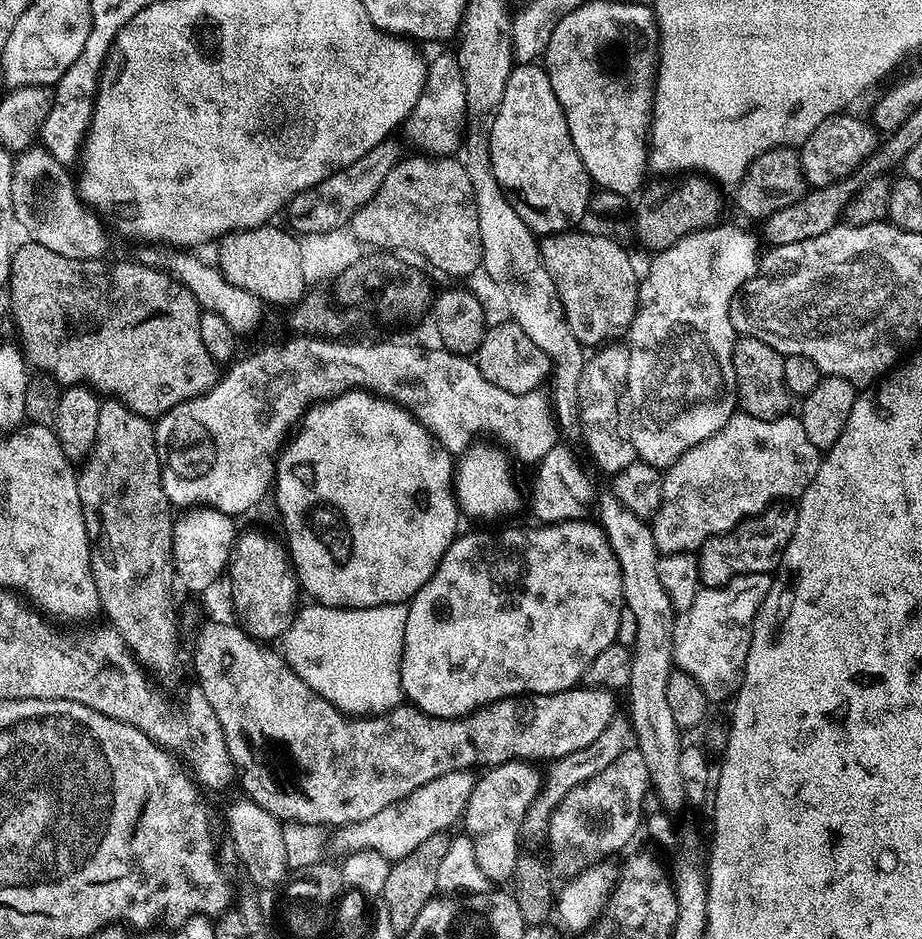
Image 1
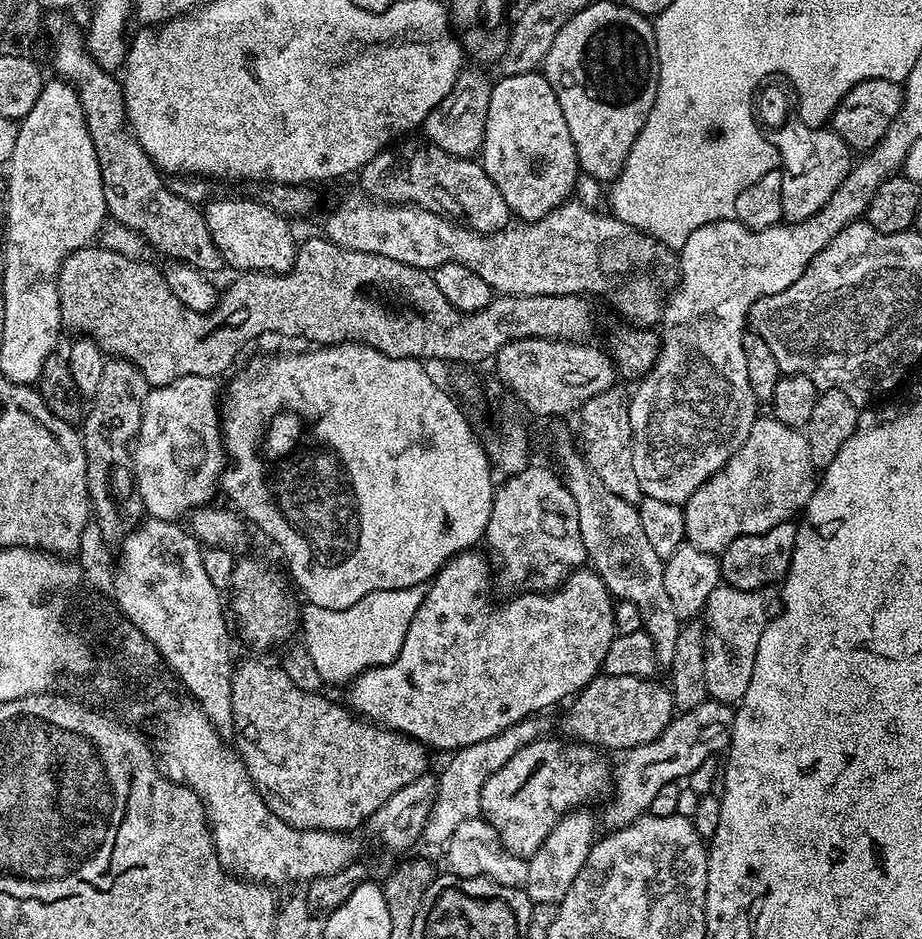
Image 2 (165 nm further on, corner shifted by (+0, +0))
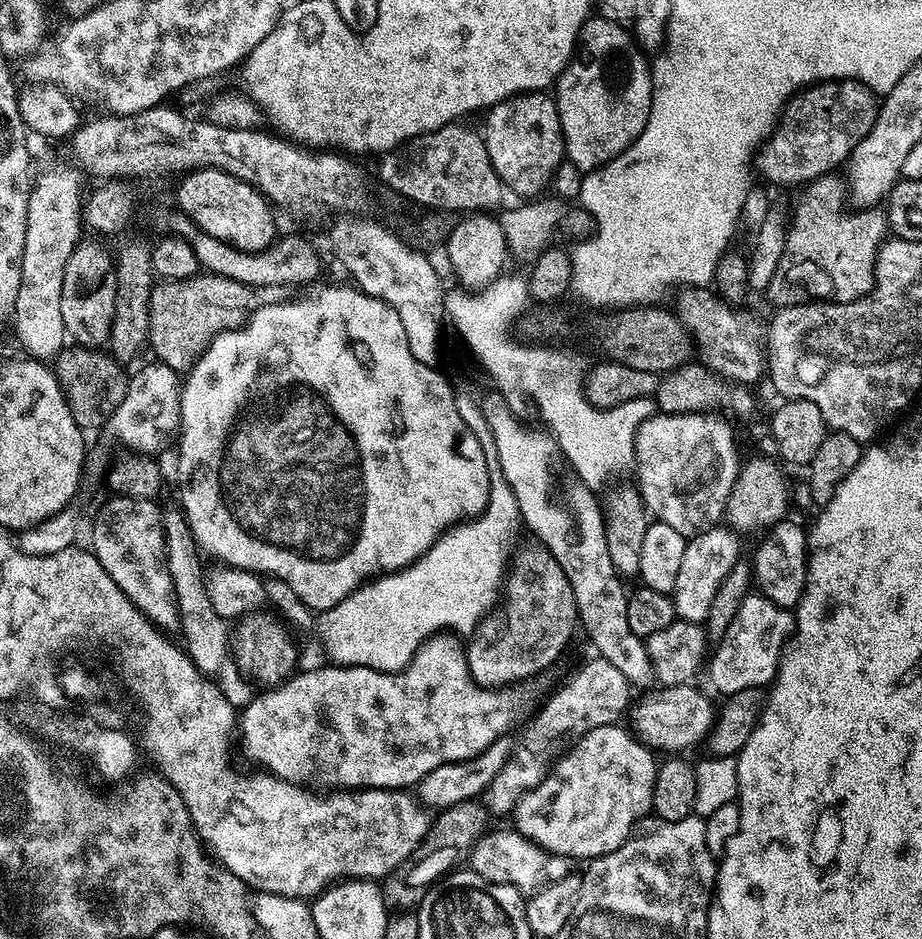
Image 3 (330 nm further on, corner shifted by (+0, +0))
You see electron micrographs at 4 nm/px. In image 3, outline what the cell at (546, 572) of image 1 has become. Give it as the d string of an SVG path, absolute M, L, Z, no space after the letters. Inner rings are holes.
M433 634L428 637L427 640L421 644L420 649L415 652L412 656L411 662L406 665L406 667L401 670L401 672L379 672L378 670L374 670L373 668L367 668L366 666L350 666L349 664L345 664L343 666L327 666L328 668L312 668L309 672L303 672L303 670L297 671L295 674L288 677L287 680L282 684L277 684L275 686L269 687L267 690L261 691L264 692L261 696L256 696L252 701L249 702L248 705L245 706L244 712L242 708L242 715L238 720L238 732L239 735L244 735L244 748L248 751L248 756L252 760L257 760L257 765L263 766L271 775L276 776L279 780L289 780L291 784L299 784L301 786L307 785L309 782L307 780L317 780L320 784L332 784L328 786L335 786L340 790L367 790L369 788L387 788L389 790L408 790L412 787L419 785L419 782L422 778L426 778L426 774L430 774L430 770L438 770L438 766L446 766L447 764L457 764L458 762L462 762L463 760L472 760L476 756L480 756L485 752L488 747L490 747L495 740L499 740L501 738L507 737L509 734L508 731L511 730L512 727L516 724L516 719L519 718L520 715L524 712L524 707L528 704L528 696L524 692L519 692L519 687L516 686L503 686L501 688L490 689L484 687L481 684L476 684L474 678L470 674L470 670L468 669L468 654L465 648L465 645L462 643L460 645L461 637L456 634Z

